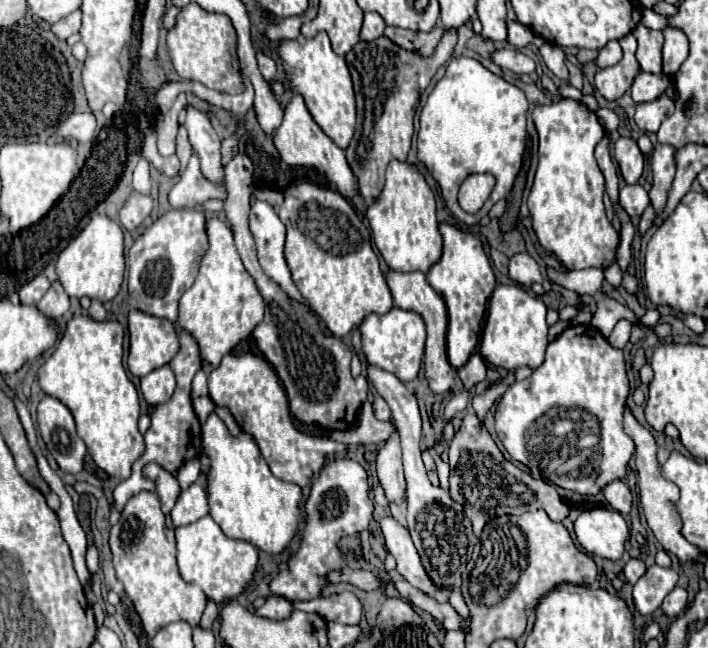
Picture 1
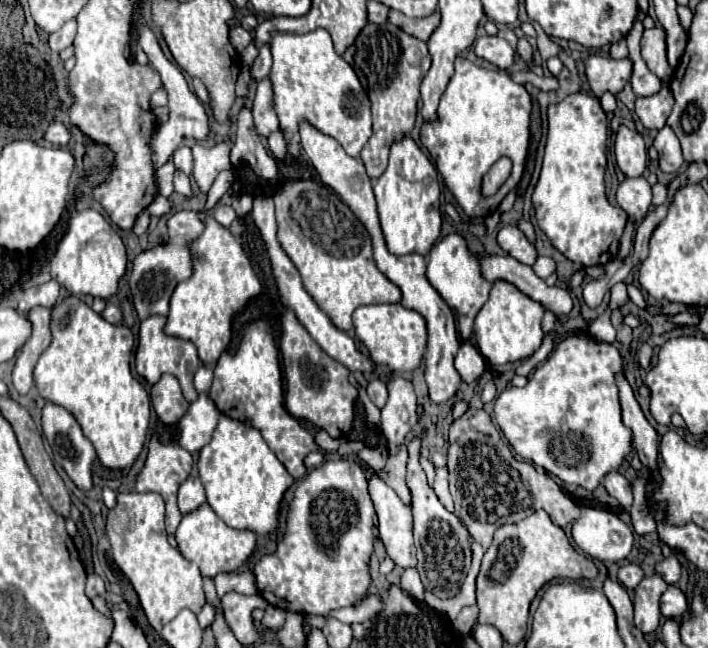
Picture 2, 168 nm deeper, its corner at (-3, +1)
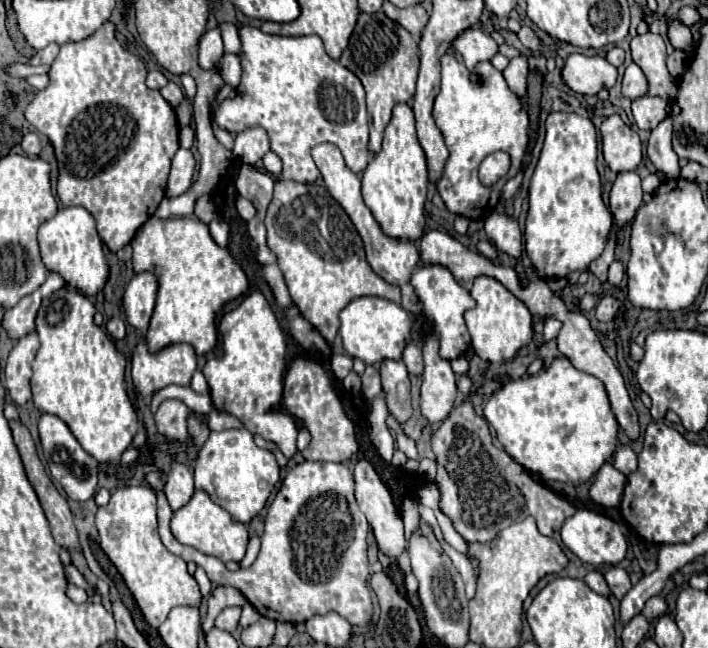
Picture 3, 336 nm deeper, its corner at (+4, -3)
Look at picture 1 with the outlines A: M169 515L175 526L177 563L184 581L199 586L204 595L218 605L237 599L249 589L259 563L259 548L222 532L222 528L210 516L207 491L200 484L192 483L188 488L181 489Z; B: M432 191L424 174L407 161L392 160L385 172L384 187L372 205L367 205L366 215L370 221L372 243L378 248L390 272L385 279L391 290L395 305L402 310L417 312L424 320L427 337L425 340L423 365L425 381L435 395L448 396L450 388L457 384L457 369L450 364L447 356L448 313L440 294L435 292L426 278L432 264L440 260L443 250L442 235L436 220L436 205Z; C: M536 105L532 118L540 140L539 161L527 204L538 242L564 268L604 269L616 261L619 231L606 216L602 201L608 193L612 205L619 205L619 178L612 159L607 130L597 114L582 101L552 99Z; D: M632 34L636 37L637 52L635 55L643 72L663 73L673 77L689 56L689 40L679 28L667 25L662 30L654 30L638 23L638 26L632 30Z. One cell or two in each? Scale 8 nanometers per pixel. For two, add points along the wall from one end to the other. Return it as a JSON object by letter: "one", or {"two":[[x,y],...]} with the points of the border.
{"A":{"two":[[208,513],[190,523],[175,527]]},"B":{"two":[[390,269],[398,271],[418,270],[425,273]]},"C":{"two":[[606,137],[594,148],[594,157],[601,169],[606,190]]},"D":{"two":[[661,30],[663,36],[661,48],[663,72]]}}

